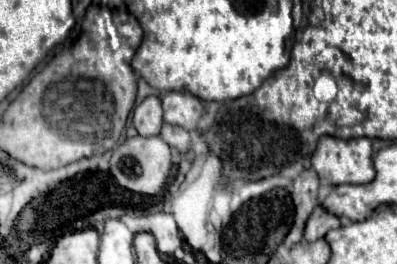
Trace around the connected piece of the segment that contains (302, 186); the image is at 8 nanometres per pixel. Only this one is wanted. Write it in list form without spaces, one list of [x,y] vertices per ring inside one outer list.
[[[312,169],[302,171],[302,173],[294,179],[292,199],[294,199],[294,205],[296,205],[296,215],[294,215],[292,229],[288,231],[288,235],[286,235],[284,241],[282,241],[286,247],[302,241],[304,225],[306,225],[312,209],[318,205],[318,185],[320,185],[318,175],[316,175],[316,171],[312,171]]]

